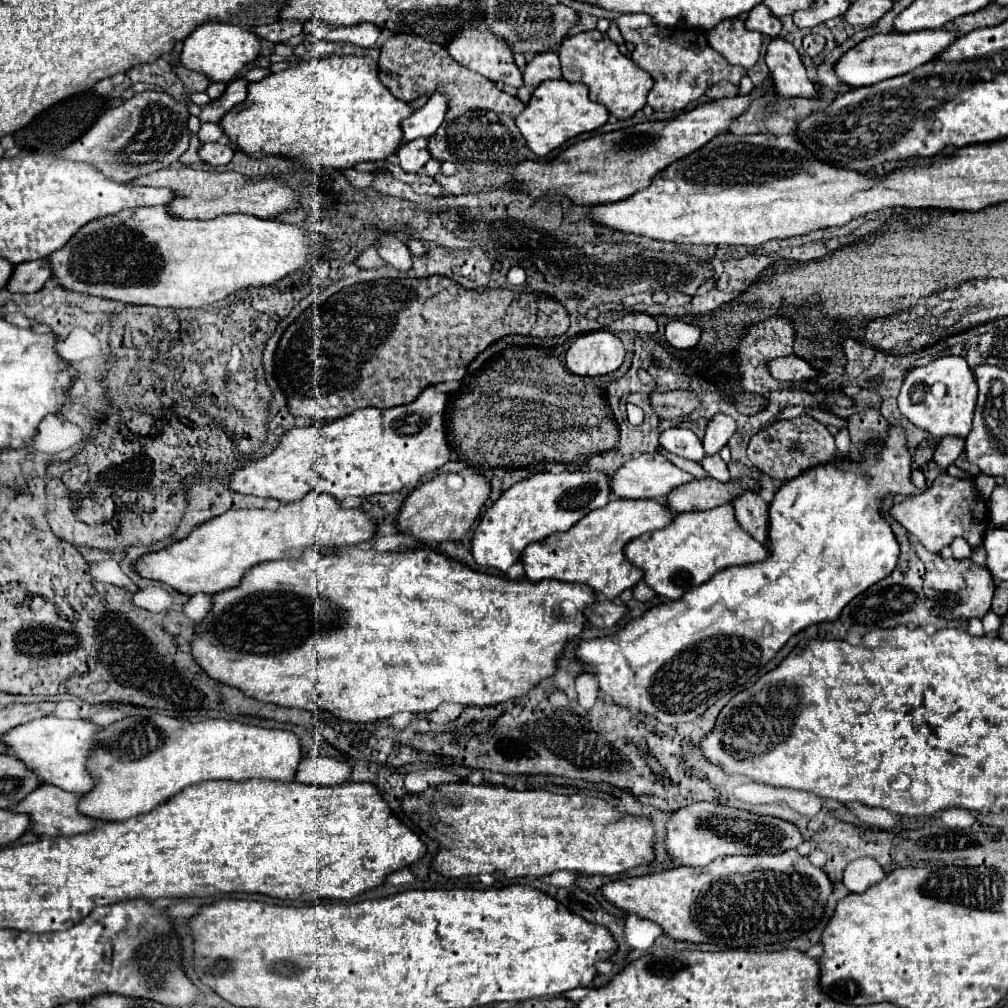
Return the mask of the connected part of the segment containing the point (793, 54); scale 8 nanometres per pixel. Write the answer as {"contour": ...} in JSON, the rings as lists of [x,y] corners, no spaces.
{"contour":[[[781,37],[773,39],[767,45],[765,61],[773,75],[775,91],[781,97],[815,97],[817,95],[815,85],[807,79],[805,65],[797,49],[789,41]]]}

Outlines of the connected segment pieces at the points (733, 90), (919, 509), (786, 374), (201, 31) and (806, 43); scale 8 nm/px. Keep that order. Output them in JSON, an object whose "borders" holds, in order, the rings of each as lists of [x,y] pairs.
{"borders":[[[[719,81],[719,83],[715,83],[713,87],[709,87],[709,89],[705,91],[705,95],[707,95],[709,99],[735,97],[737,93],[739,93],[739,87],[737,87],[737,85],[733,85],[733,83],[729,83],[729,81]]],[[[941,473],[927,491],[909,495],[909,497],[905,497],[905,501],[895,503],[889,509],[889,513],[931,553],[939,553],[955,537],[967,539],[969,545],[975,549],[981,545],[981,541],[987,533],[987,527],[989,527],[987,505],[981,499],[981,495],[977,493],[975,483],[955,479],[947,473]]],[[[789,355],[789,357],[781,357],[781,359],[773,359],[769,363],[771,375],[777,381],[801,381],[801,379],[811,379],[815,377],[815,369],[811,365],[807,365],[803,359]]],[[[205,23],[197,27],[185,41],[181,51],[181,63],[187,69],[207,75],[211,81],[229,83],[239,75],[239,71],[259,55],[259,37],[239,25]]],[[[807,33],[803,37],[803,49],[807,55],[819,55],[825,49],[825,37],[817,33]]]]}

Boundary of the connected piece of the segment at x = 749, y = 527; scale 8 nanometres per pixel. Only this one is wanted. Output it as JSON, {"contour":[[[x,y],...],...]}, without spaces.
{"contour":[[[747,491],[733,501],[735,519],[741,527],[759,543],[767,545],[767,529],[769,529],[769,505],[755,491]]]}

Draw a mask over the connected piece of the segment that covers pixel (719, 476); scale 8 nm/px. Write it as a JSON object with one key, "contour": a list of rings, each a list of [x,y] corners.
{"contour":[[[713,455],[713,457],[705,457],[703,461],[701,461],[701,465],[703,465],[703,469],[711,475],[711,477],[715,477],[717,481],[721,481],[721,483],[727,483],[731,477],[729,477],[729,469],[727,469],[727,465],[723,463],[723,459],[719,457],[719,455]]]}

